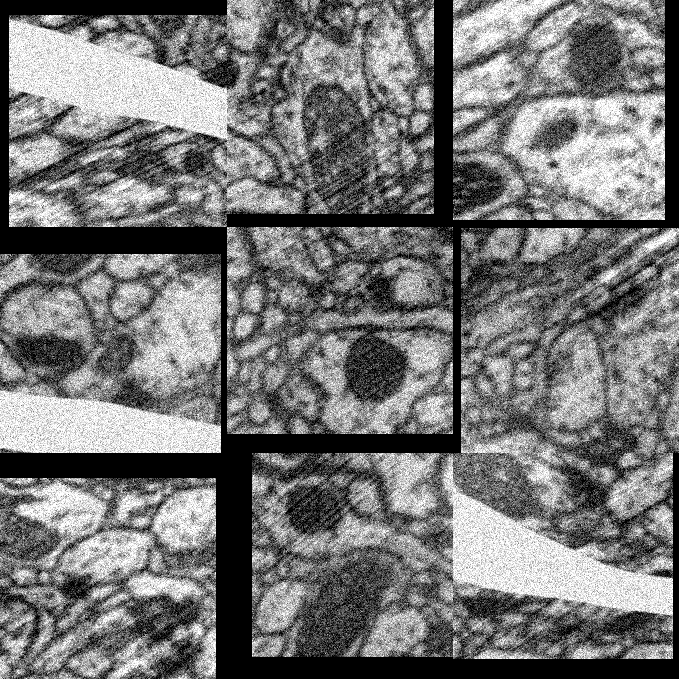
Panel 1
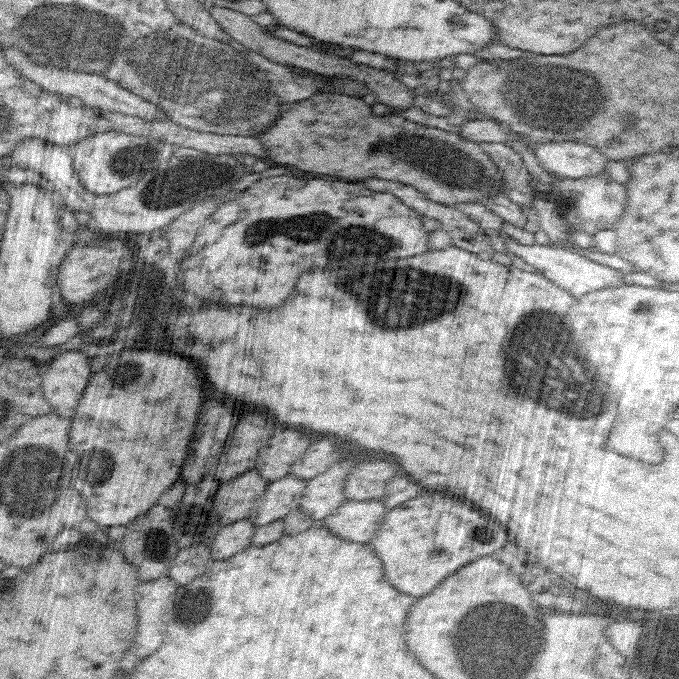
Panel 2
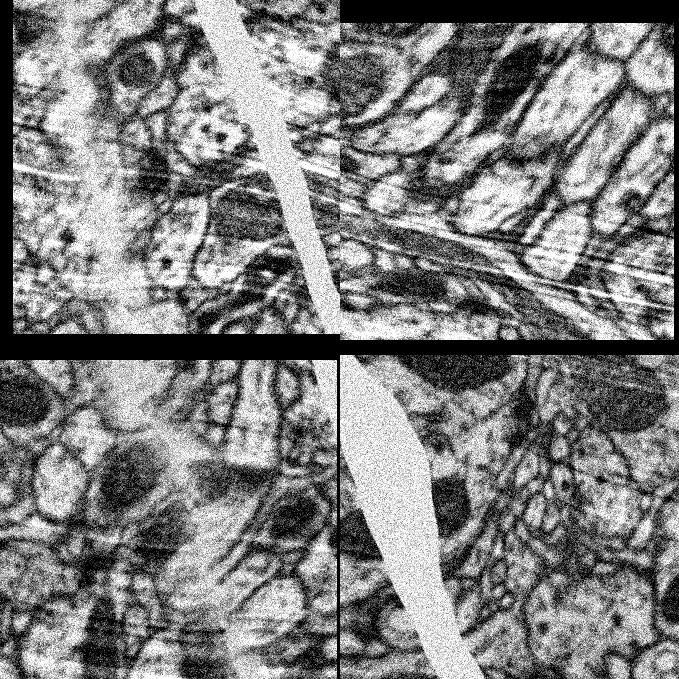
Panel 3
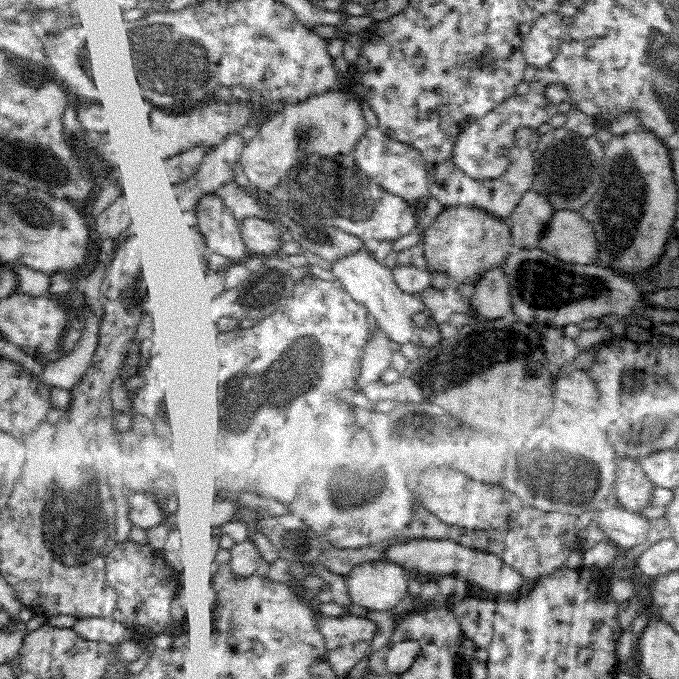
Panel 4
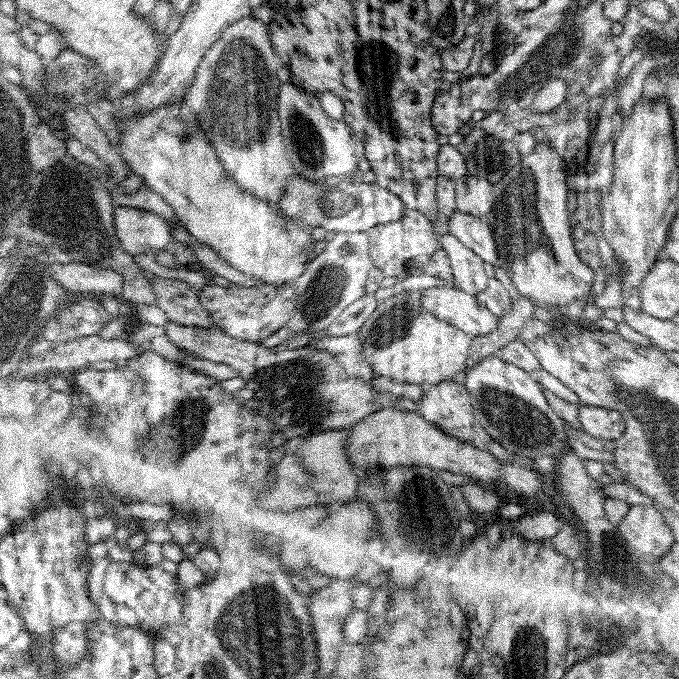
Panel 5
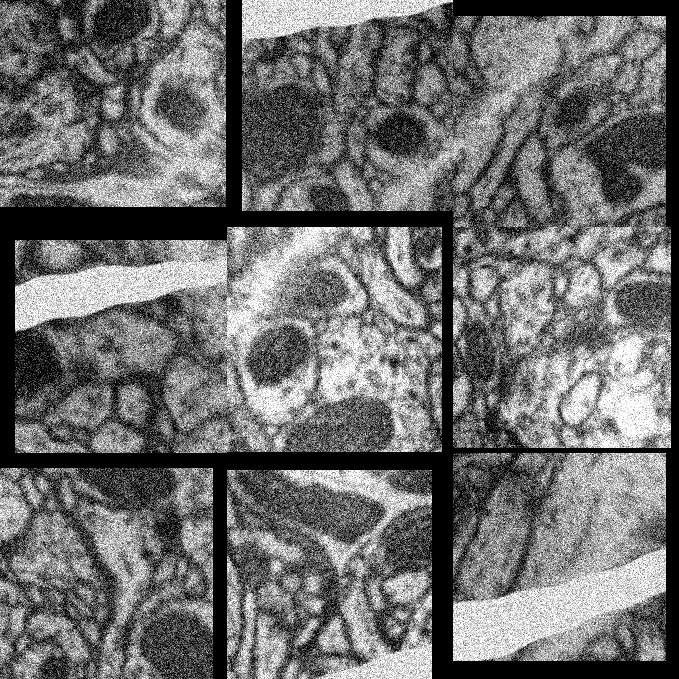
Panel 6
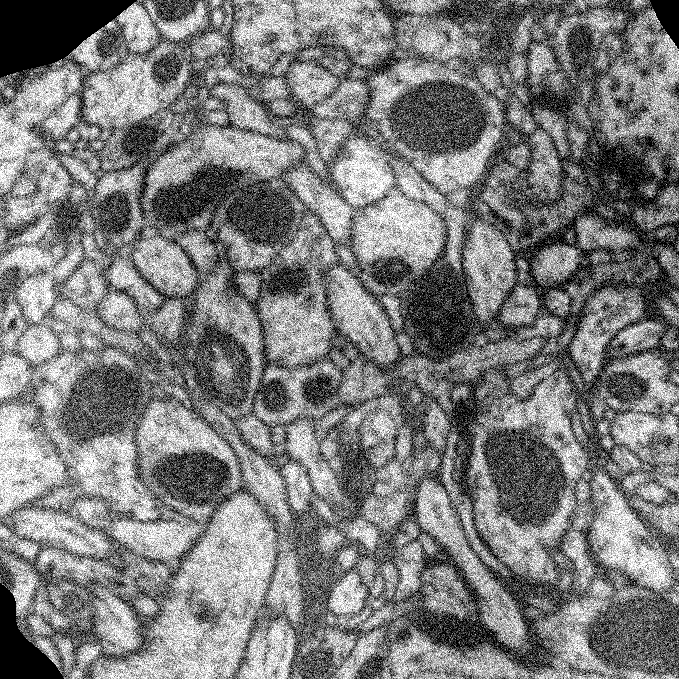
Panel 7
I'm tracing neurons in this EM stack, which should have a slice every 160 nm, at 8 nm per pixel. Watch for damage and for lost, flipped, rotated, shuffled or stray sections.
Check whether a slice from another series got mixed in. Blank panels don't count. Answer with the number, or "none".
2

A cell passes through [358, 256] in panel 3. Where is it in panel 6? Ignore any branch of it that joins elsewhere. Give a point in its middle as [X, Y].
[404, 586]

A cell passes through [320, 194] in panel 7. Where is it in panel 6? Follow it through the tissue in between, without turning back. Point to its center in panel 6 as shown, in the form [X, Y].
[526, 166]

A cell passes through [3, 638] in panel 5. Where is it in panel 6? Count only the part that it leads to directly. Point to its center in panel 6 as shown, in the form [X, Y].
[3, 512]

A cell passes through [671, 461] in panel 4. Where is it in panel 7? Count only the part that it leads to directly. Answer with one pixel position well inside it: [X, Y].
[311, 82]

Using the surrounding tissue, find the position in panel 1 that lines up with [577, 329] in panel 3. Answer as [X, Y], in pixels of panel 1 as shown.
[323, 192]

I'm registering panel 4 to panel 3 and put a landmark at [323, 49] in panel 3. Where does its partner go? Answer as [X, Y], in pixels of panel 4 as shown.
[196, 32]

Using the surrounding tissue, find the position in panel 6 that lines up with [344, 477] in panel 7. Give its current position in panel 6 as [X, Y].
[419, 49]

